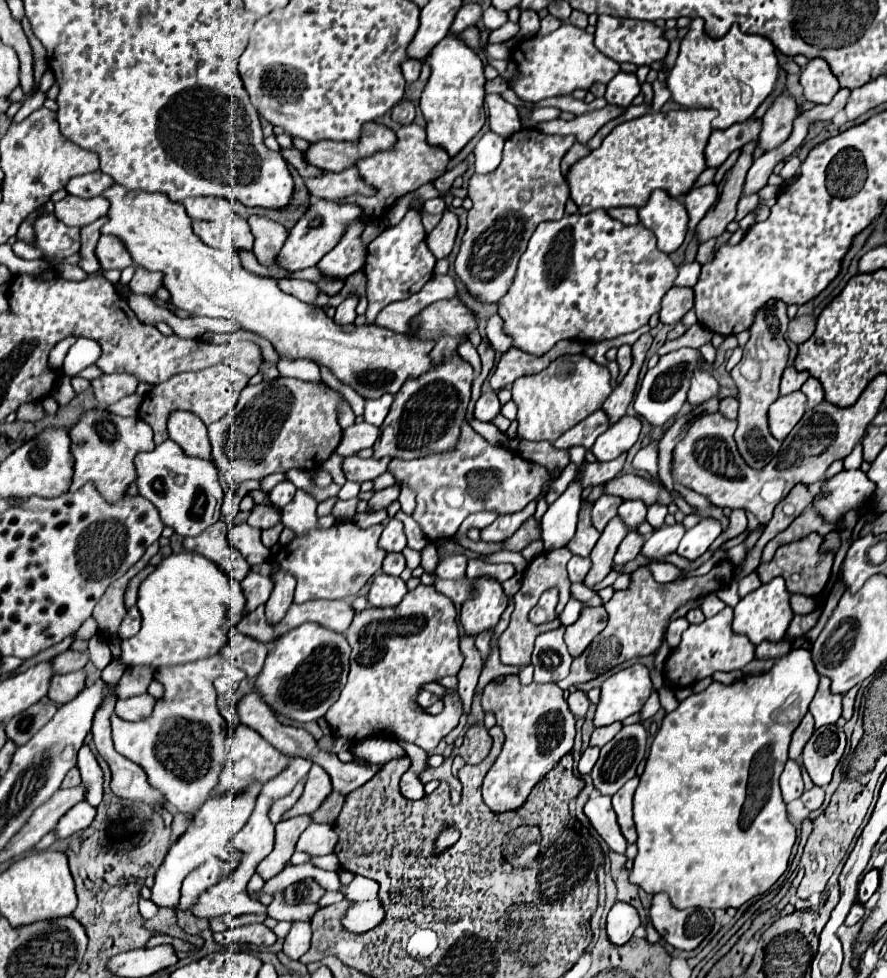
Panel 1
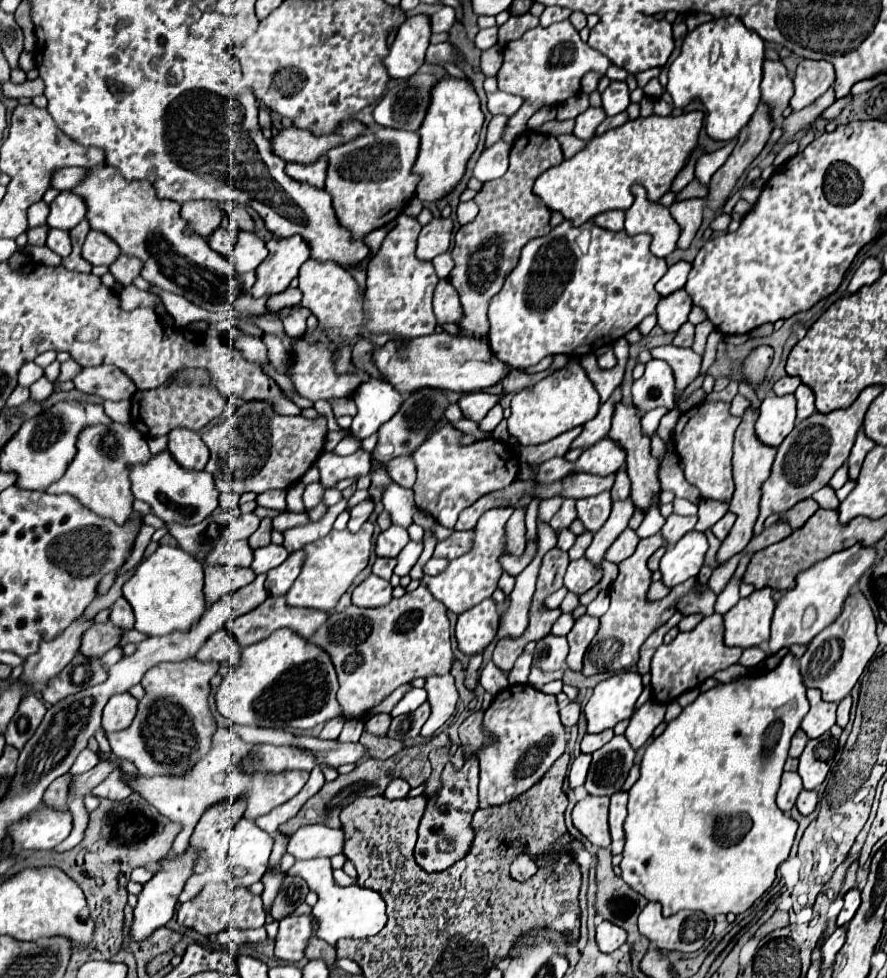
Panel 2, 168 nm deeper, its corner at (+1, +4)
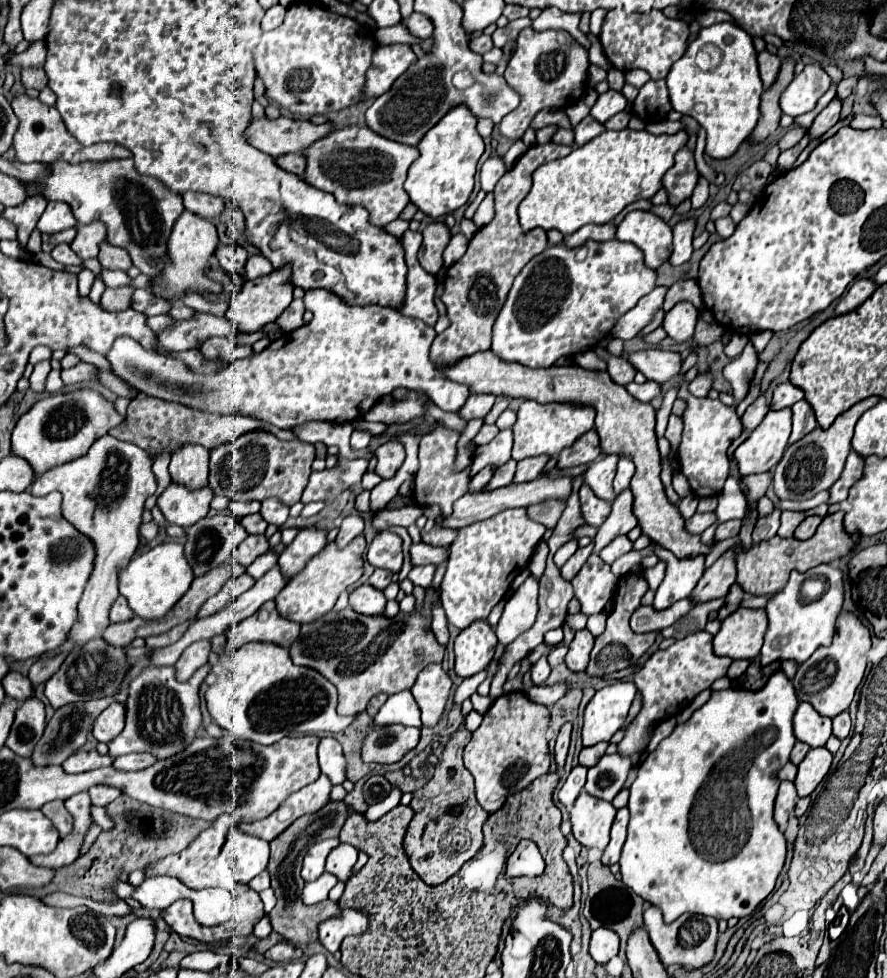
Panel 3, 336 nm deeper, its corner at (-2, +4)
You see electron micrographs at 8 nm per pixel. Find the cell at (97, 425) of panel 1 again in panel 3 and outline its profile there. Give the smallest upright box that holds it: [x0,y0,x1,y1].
[33,435,157,647]

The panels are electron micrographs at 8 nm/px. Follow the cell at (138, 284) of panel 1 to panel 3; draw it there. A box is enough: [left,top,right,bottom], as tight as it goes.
[99,241,133,271]

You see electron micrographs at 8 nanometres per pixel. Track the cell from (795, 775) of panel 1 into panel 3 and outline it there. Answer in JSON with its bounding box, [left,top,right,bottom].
[775,781,797,827]

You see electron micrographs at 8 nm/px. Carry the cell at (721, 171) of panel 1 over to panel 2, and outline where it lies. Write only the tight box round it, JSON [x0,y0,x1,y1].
[676,179,708,201]

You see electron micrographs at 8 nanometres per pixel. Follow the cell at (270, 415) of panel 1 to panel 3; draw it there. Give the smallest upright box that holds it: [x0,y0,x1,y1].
[209,431,315,505]

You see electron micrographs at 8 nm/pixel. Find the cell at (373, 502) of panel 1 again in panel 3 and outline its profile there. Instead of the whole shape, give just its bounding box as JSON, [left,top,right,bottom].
[337,513,365,547]

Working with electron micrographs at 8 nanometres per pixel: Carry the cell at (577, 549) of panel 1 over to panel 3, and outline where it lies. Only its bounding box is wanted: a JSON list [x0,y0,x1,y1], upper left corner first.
[561,543,593,581]

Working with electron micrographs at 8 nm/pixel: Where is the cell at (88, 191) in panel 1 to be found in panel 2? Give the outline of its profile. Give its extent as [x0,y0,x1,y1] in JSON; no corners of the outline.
[52,167,86,191]

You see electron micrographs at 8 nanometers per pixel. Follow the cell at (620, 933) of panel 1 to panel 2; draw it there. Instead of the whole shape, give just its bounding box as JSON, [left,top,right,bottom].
[596,921,626,953]

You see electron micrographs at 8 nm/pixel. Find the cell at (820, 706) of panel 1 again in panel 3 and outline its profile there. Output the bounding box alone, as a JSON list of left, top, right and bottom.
[793,703,831,747]

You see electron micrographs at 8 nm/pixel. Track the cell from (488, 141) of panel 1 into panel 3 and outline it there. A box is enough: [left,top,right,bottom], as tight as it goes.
[479,155,507,191]

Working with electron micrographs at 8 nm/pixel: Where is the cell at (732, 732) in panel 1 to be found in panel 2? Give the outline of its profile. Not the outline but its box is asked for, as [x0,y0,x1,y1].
[622,655,808,917]

